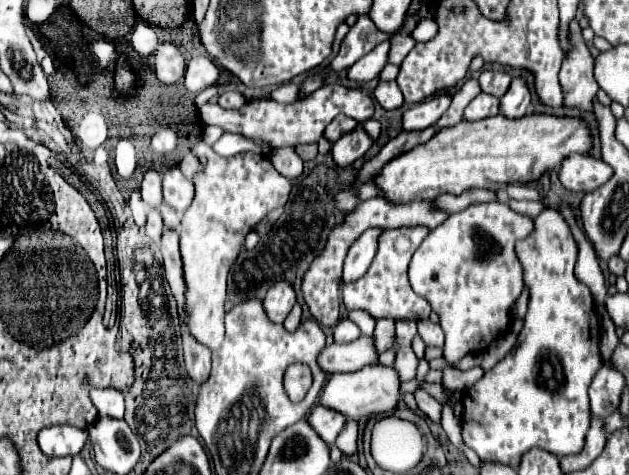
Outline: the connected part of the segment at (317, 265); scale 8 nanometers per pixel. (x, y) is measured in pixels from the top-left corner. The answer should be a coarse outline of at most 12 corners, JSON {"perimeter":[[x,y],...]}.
{"perimeter":[[363,201],[337,225],[303,277],[323,327],[339,321],[339,283],[351,243],[369,227],[427,225],[449,213],[429,201]]}

